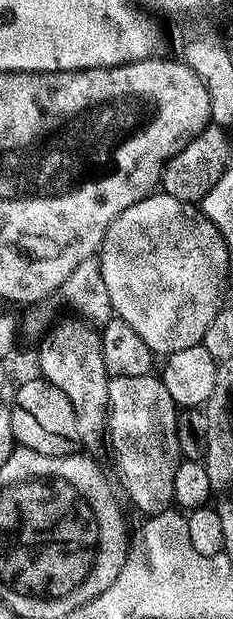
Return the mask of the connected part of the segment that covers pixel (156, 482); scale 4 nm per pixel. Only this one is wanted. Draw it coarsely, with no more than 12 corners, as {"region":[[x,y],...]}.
{"region":[[156,375],[108,382],[110,453],[144,515],[174,505],[176,414]]}

